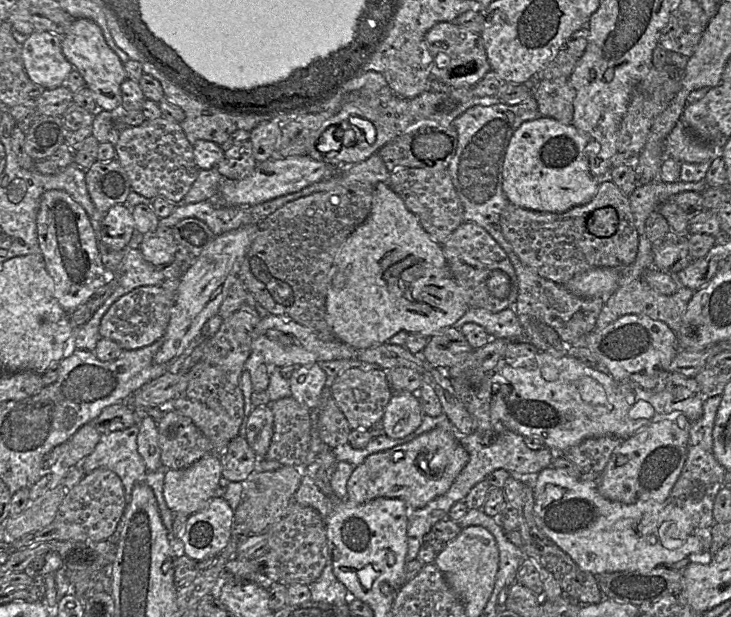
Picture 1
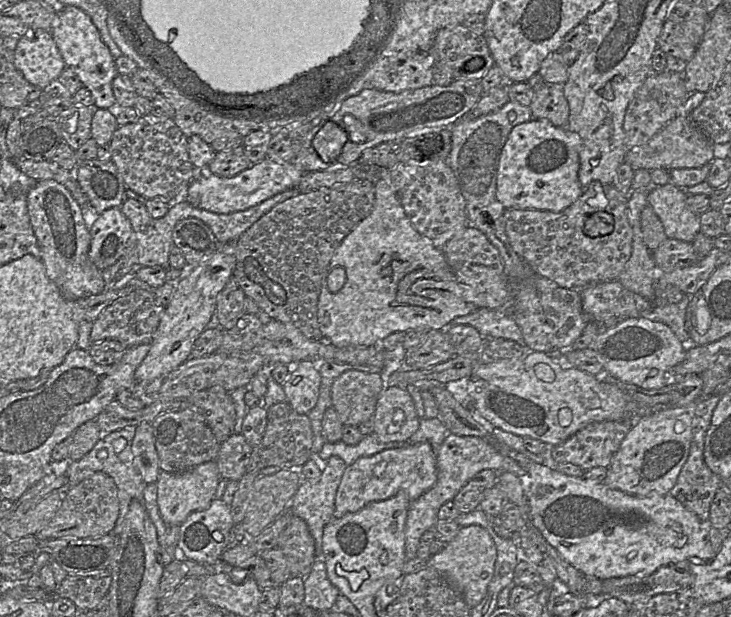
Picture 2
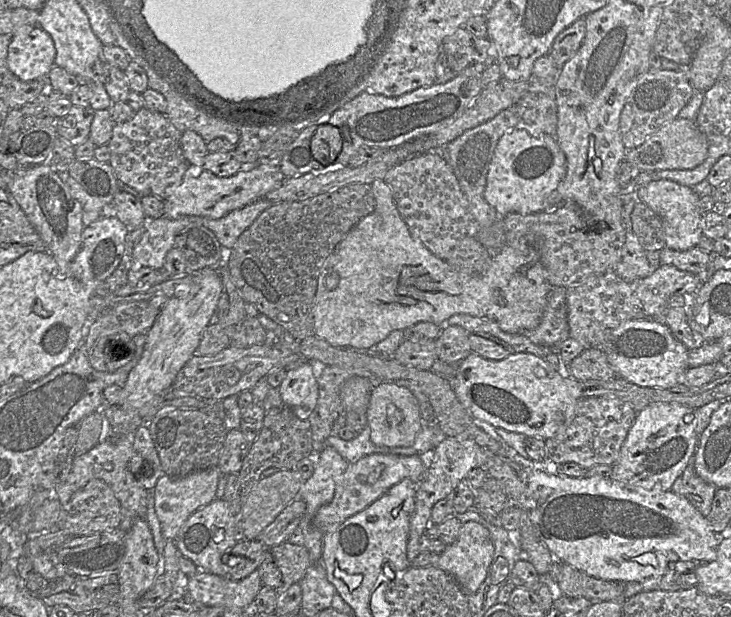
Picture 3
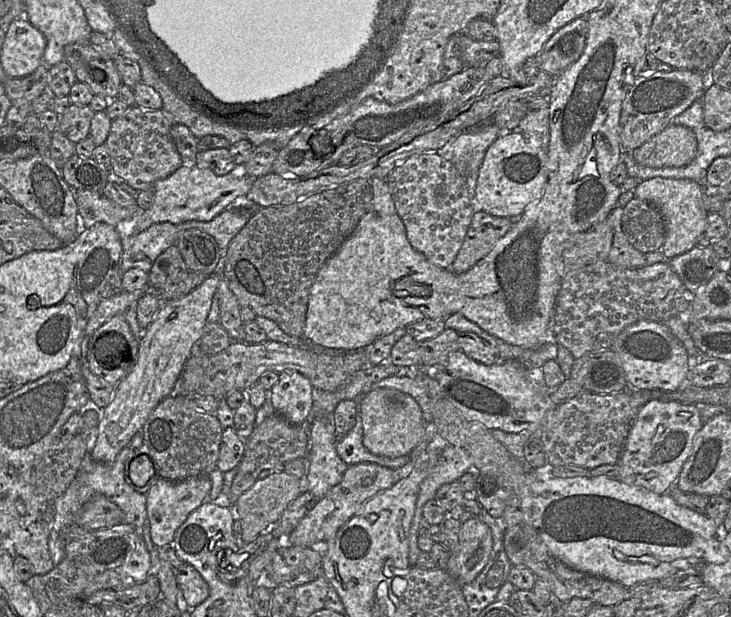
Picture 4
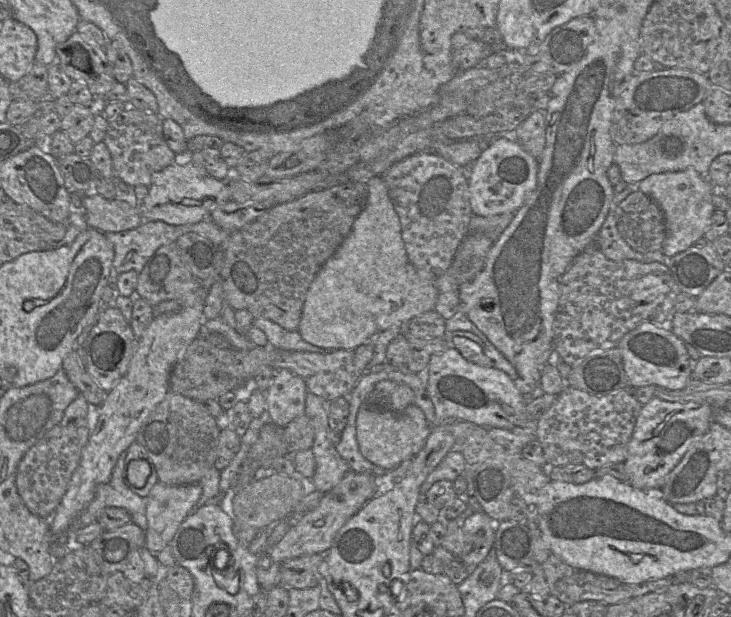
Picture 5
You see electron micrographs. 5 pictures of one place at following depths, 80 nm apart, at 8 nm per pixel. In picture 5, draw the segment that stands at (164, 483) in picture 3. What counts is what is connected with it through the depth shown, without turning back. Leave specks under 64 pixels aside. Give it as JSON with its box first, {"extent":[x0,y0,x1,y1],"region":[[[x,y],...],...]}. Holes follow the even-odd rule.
{"extent":[145,482,202,554],"region":[[[157,482],[146,498],[148,528],[145,547],[153,554],[168,546],[181,523],[196,508],[202,495],[199,483],[166,485]]]}

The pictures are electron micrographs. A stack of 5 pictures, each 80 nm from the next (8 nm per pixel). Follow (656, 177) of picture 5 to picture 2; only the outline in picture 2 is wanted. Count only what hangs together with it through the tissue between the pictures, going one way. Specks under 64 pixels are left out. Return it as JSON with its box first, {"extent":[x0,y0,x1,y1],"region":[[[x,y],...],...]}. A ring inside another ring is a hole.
{"extent":[648,182,700,242],"region":[[[669,182],[653,187],[648,193],[648,204],[661,220],[668,238],[692,242],[700,232],[699,215],[689,210],[686,199],[688,194],[681,188]]]}

